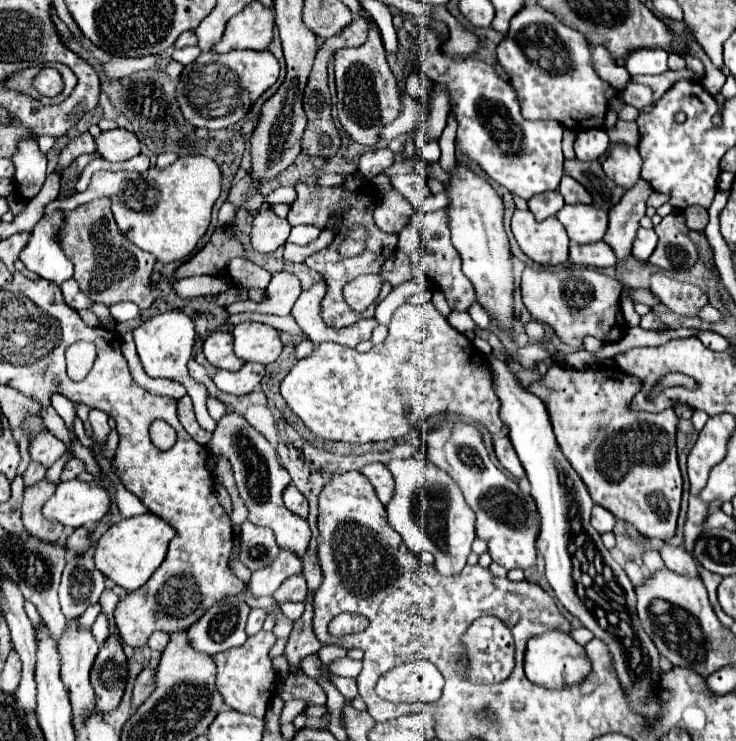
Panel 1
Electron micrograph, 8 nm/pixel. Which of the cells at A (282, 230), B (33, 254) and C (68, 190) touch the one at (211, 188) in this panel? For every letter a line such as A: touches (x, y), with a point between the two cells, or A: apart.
A: apart
B: touches (54, 210)
C: touches (66, 198)

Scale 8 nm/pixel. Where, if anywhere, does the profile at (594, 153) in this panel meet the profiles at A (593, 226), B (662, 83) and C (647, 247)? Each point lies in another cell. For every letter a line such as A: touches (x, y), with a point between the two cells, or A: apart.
A: apart
B: apart
C: apart

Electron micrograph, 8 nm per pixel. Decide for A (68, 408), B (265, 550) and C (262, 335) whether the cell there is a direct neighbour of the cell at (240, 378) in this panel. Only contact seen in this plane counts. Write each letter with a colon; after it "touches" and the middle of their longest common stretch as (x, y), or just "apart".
A: apart
B: apart
C: touches (256, 362)

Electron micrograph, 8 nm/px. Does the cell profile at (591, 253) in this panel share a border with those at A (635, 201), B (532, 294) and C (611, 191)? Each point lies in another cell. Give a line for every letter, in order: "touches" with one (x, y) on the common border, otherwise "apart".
A: touches (610, 249)
B: touches (586, 266)
C: apart

